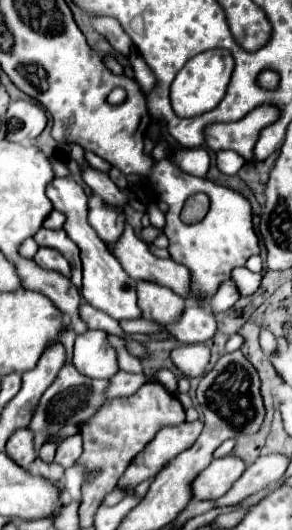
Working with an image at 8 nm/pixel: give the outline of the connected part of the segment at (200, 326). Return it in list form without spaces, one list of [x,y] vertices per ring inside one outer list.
[[[188,305],[182,317],[166,327],[180,343],[204,343],[216,333],[214,313],[200,305]]]

